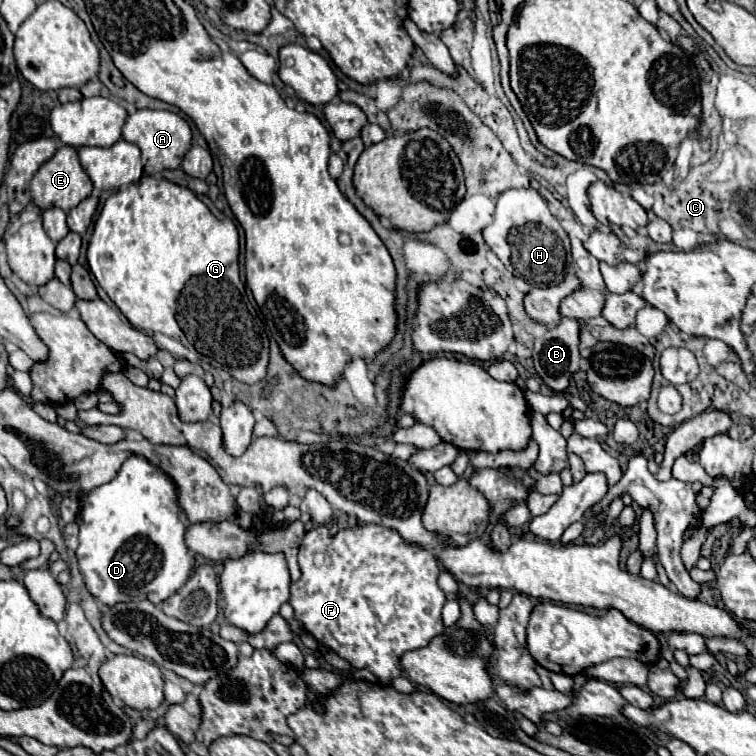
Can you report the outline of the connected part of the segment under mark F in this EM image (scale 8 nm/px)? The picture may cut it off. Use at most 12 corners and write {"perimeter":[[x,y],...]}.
{"perimeter":[[311,528],[295,620],[383,684],[445,630],[433,554]]}

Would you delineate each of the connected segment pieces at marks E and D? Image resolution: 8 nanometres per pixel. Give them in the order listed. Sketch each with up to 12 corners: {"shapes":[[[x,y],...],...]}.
{"shapes":[[[61,146],[31,180],[41,210],[69,212],[93,190],[77,150]],[[131,456],[81,500],[77,560],[107,606],[195,566],[171,478]]]}

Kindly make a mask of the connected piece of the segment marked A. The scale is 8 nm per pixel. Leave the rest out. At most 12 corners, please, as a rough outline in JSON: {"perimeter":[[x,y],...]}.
{"perimeter":[[137,110],[123,138],[147,174],[175,170],[191,148],[189,124],[169,110]]}

